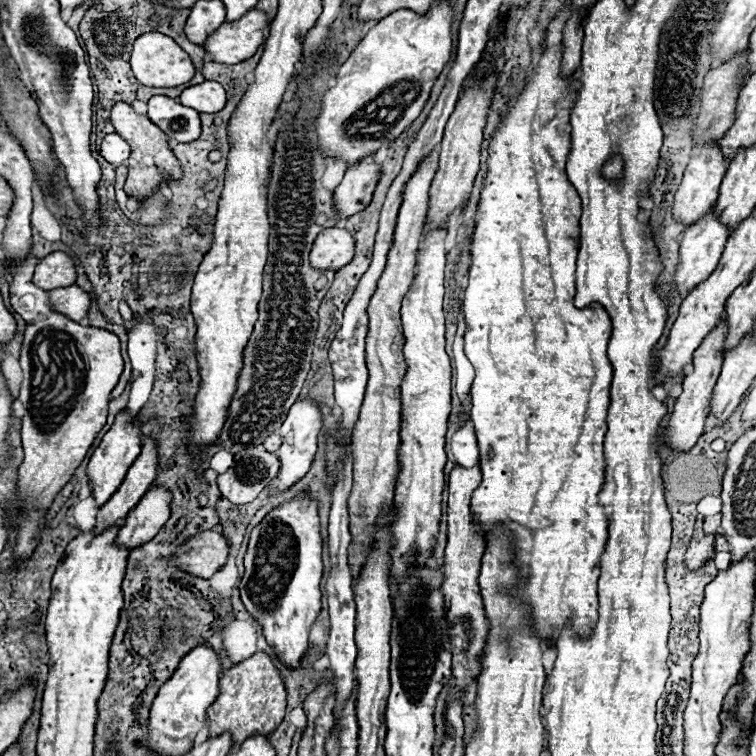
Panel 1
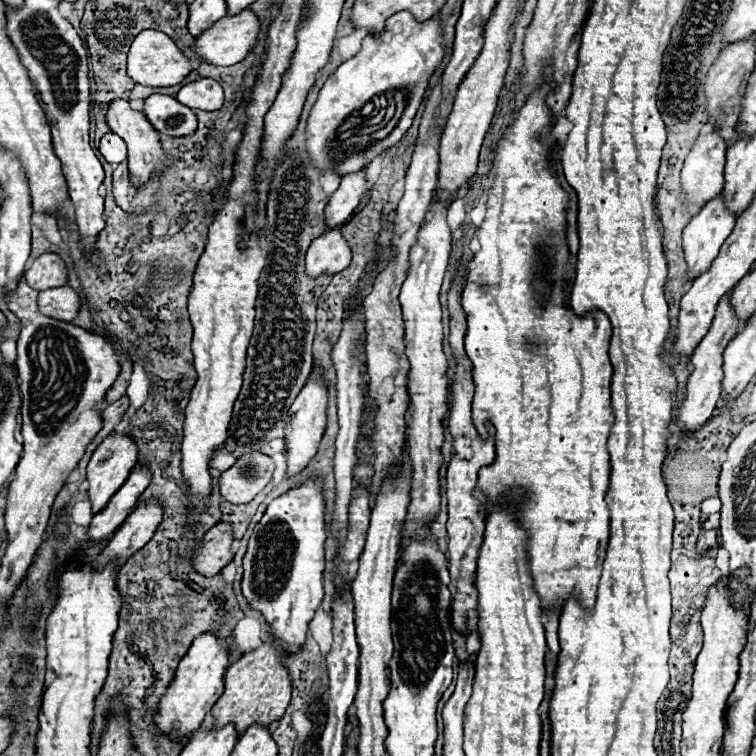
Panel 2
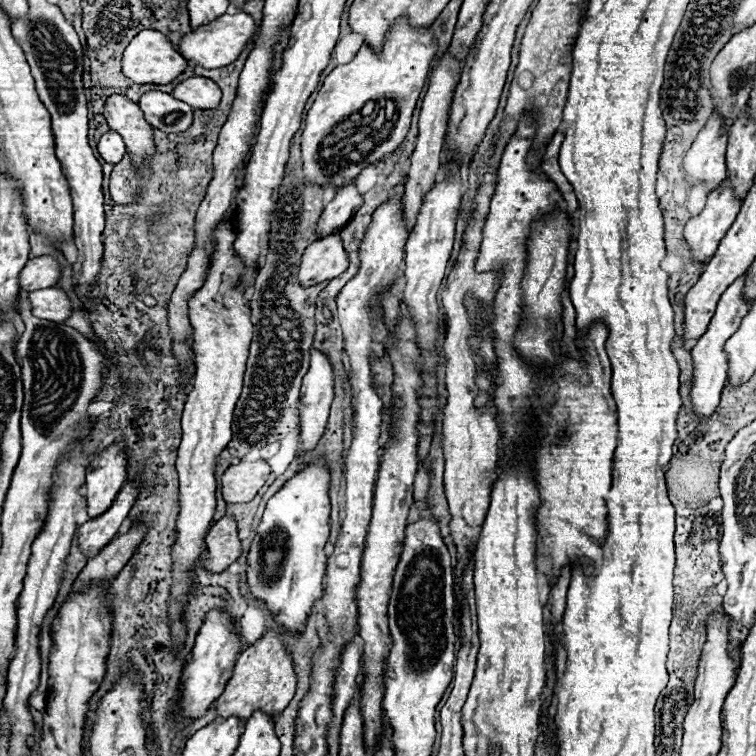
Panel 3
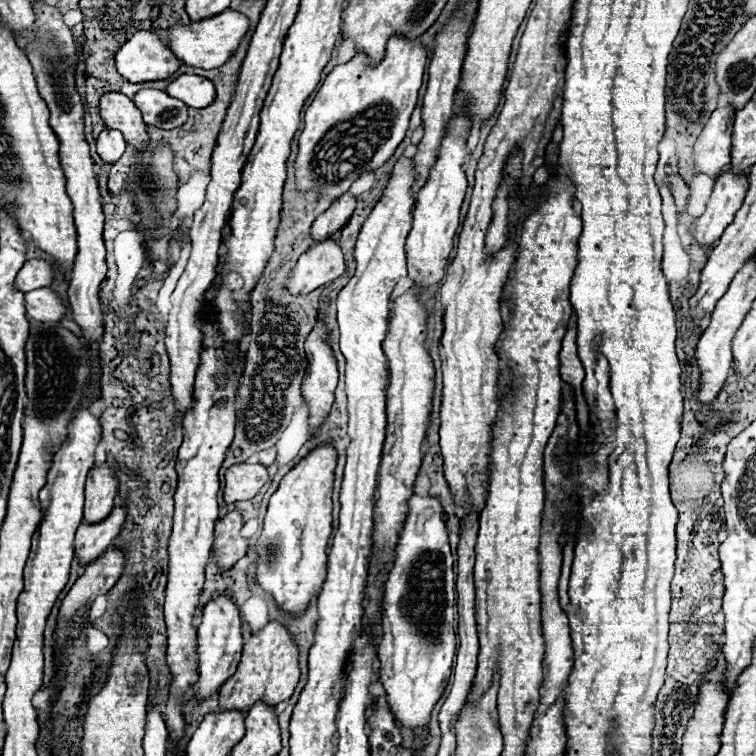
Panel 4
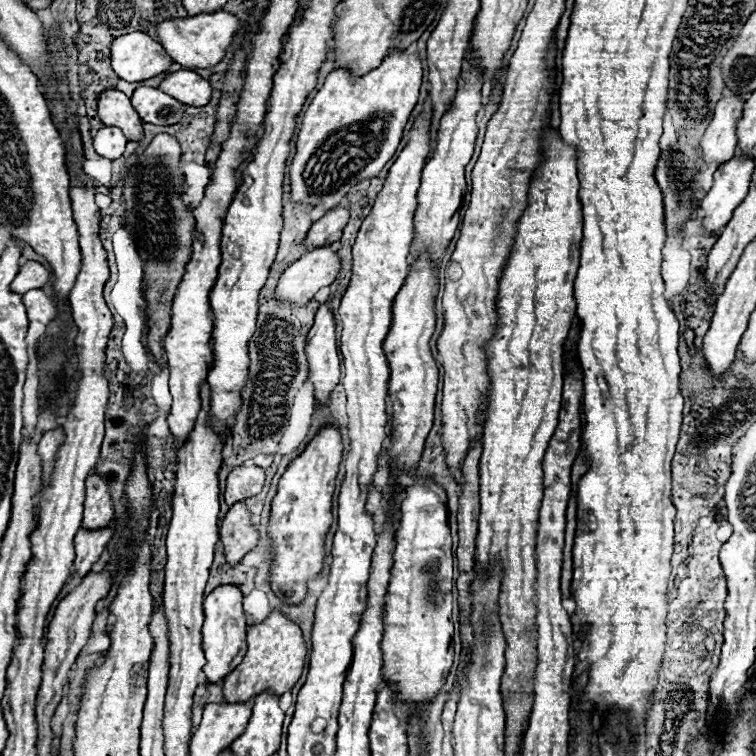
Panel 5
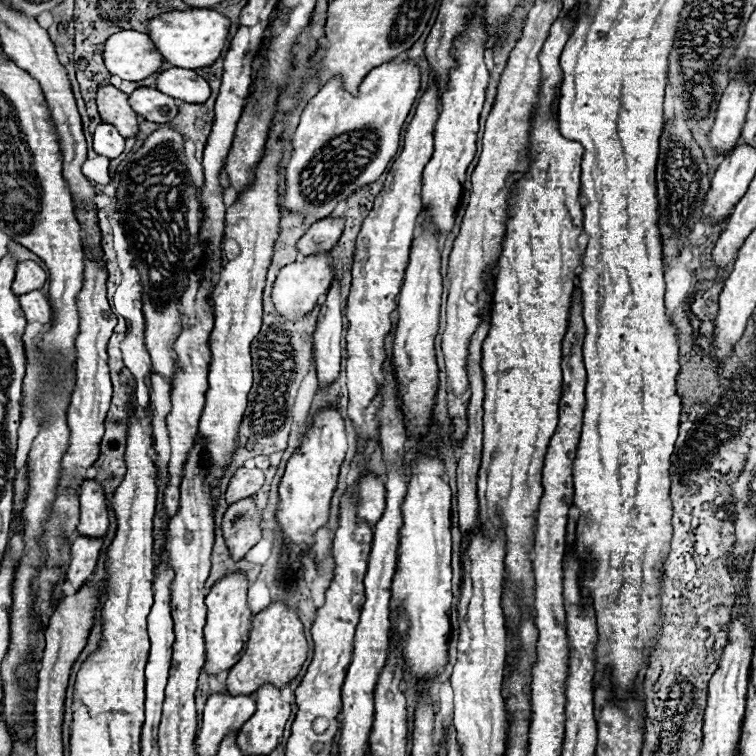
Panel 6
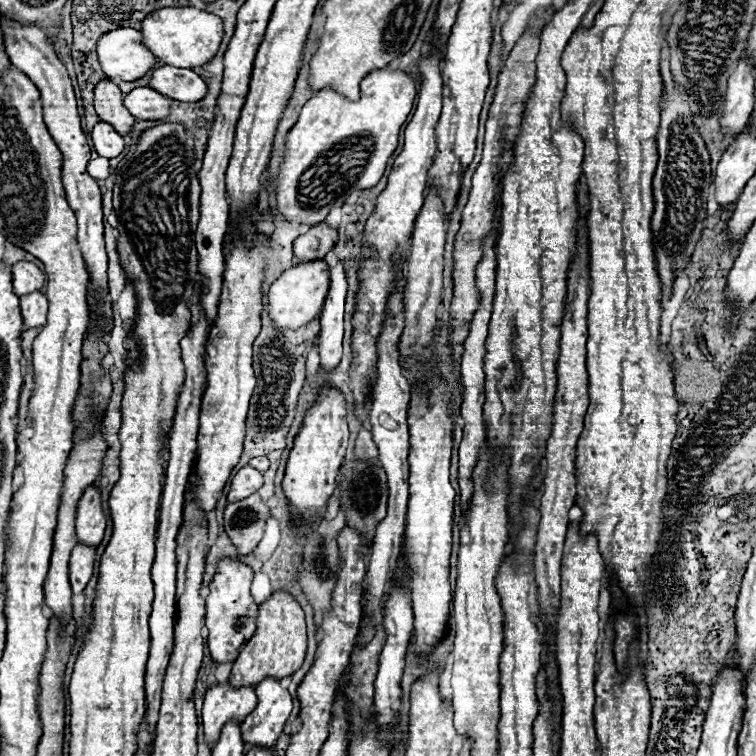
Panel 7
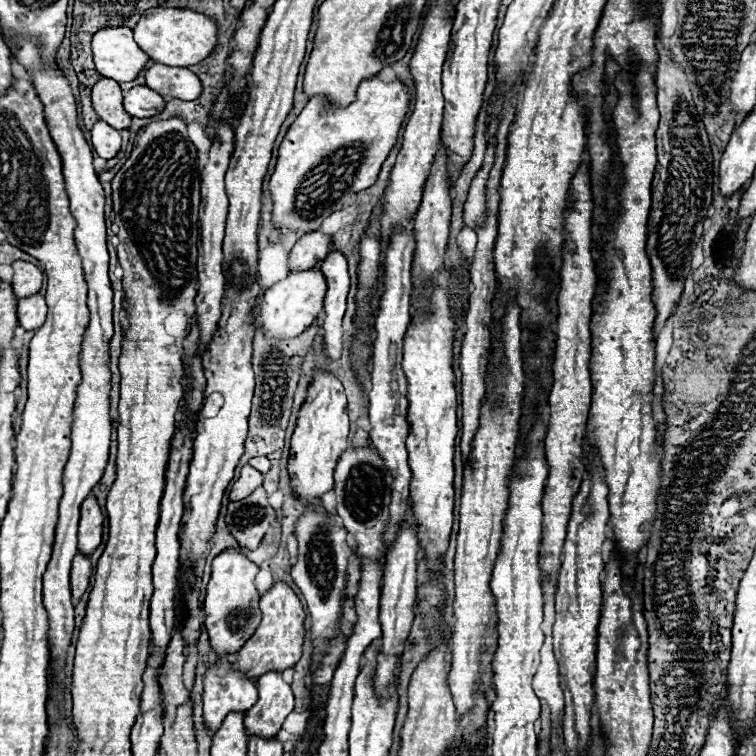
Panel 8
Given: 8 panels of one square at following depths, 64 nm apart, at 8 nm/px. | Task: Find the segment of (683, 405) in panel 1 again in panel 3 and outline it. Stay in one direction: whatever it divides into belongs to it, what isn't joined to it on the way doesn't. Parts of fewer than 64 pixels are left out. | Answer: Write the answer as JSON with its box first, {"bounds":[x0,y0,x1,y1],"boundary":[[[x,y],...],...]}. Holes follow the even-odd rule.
{"bounds":[690,274,750,418],"boundary":[[[746,274],[740,276],[734,284],[730,284],[726,288],[726,292],[722,294],[722,298],[718,300],[716,314],[712,316],[706,334],[692,348],[692,358],[694,358],[694,386],[692,386],[690,396],[692,396],[694,412],[696,412],[698,418],[710,416],[714,412],[714,408],[718,406],[722,388],[726,384],[726,378],[728,378],[728,354],[724,350],[724,344],[738,330],[742,318],[746,316],[746,312],[750,308],[748,302],[746,302],[746,296],[744,296],[744,286],[746,286]]]}

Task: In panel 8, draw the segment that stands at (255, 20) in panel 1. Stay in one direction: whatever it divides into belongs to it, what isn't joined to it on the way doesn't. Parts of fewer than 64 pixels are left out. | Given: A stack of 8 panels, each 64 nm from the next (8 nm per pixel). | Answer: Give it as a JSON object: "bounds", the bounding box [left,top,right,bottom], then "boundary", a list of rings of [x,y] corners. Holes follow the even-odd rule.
{"bounds":[134,8,216,66],"boundary":[[[148,8],[134,26],[136,44],[154,60],[170,66],[190,66],[202,62],[216,46],[216,24],[188,8]]]}

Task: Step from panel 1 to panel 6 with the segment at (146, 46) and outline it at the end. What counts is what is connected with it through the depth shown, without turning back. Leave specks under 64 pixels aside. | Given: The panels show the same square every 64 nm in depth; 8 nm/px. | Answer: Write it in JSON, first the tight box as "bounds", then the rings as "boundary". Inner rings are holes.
{"bounds":[102,30,164,82],"boundary":[[[122,30],[112,34],[104,42],[102,58],[112,76],[120,76],[128,82],[148,78],[164,64],[162,56],[150,44],[150,38],[136,30]]]}

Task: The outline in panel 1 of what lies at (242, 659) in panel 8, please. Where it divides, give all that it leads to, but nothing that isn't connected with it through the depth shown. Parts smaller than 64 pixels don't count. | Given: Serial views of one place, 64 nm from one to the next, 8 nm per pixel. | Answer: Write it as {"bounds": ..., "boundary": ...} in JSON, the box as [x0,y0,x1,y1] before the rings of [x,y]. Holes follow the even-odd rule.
{"bounds":[208,652,286,744],"boundary":[[[256,652],[230,670],[222,672],[220,678],[220,696],[208,708],[210,718],[210,736],[218,732],[230,732],[232,742],[240,744],[250,736],[250,732],[270,734],[286,714],[286,686],[280,676],[280,670],[274,666],[272,658],[266,652]]]}

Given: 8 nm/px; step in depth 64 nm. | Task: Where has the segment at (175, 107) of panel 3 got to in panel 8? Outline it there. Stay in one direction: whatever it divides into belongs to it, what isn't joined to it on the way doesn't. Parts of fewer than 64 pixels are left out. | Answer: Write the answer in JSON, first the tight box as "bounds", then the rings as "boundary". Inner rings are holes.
{"bounds":[124,86,164,118],"boundary":[[[134,86],[124,94],[124,108],[134,118],[150,118],[164,108],[164,98],[146,86]]]}

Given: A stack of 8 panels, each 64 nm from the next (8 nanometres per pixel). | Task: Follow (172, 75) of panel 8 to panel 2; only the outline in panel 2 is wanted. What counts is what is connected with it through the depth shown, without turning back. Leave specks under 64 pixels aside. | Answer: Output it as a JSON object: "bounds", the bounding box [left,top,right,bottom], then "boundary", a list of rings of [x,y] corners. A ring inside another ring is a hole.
{"bounds":[176,78,224,112],"boundary":[[[200,78],[196,82],[190,82],[186,86],[182,86],[176,94],[176,98],[194,108],[194,110],[206,110],[206,112],[212,112],[212,110],[218,110],[222,108],[222,100],[224,100],[224,92],[222,92],[222,86],[216,82],[216,80],[210,80],[210,78]]]}

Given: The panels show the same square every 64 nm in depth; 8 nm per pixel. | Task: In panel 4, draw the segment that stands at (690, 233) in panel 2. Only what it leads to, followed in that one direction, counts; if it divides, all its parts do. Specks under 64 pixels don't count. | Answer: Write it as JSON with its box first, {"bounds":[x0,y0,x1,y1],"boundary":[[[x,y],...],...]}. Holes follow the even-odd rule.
{"bounds":[690,168,748,246],"boundary":[[[724,168],[714,178],[714,190],[706,202],[706,210],[694,220],[690,232],[704,246],[714,246],[718,236],[726,230],[726,224],[734,220],[734,212],[742,206],[748,192],[748,178],[736,174],[732,168]]]}

